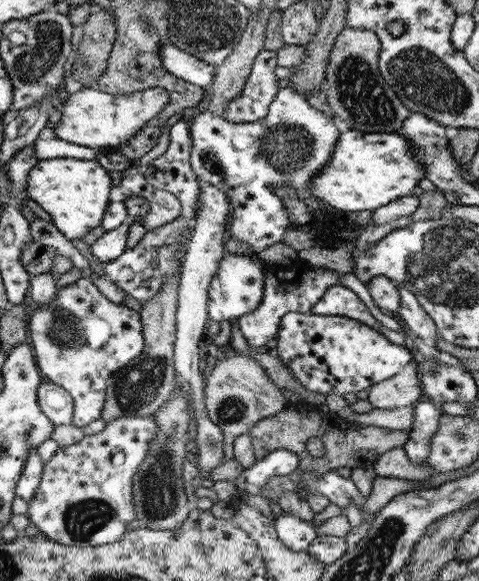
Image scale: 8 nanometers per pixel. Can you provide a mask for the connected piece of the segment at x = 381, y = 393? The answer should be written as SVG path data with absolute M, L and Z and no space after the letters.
M411 361L399 374L371 386L367 390L367 400L374 405L374 408L381 409L414 405L423 400L420 385L418 364Z

